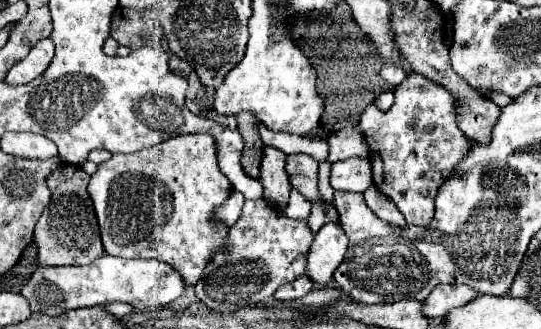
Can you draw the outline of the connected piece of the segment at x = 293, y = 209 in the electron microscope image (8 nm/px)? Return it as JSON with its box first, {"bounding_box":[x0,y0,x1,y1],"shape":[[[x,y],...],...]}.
{"bounding_box":[277,188,311,218],"shape":[[[291,188],[290,200],[286,208],[283,210],[277,210],[281,216],[287,216],[288,218],[307,218],[309,212],[311,212],[311,202],[309,200],[303,200],[303,196],[299,196],[299,192],[295,192]]]}

